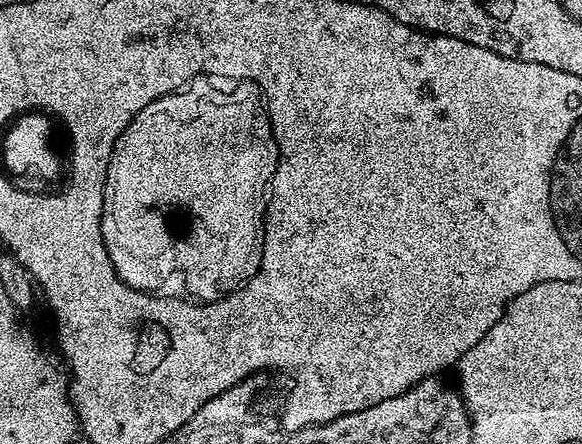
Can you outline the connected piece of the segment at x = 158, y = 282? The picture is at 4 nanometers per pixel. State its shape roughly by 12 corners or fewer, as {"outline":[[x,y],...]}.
{"outline":[[198,77],[113,147],[115,273],[217,303],[261,268],[277,142]]}

